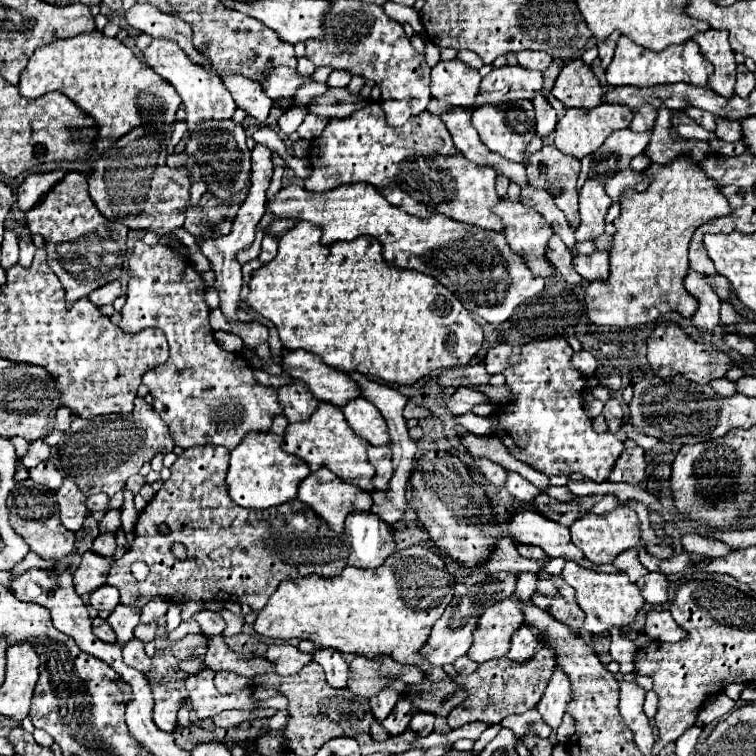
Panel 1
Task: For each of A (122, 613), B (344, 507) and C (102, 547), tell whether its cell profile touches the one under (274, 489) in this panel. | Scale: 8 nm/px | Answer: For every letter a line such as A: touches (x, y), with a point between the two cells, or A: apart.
A: apart
B: touches (298, 485)
C: apart

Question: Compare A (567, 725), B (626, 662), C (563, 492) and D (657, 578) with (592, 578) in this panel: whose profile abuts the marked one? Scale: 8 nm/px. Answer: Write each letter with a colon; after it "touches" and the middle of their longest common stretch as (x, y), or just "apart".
A: apart
B: touches (613, 626)
C: apart
D: touches (640, 591)

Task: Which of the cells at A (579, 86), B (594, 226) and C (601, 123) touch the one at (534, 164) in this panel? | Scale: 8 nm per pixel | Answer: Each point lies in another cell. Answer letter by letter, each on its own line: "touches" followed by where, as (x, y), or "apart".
A: apart
B: touches (578, 210)
C: touches (565, 153)

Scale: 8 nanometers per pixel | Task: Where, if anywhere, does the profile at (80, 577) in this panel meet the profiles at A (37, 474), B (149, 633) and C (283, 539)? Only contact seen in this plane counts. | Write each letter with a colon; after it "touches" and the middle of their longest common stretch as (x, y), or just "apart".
A: apart
B: apart
C: touches (108, 572)

